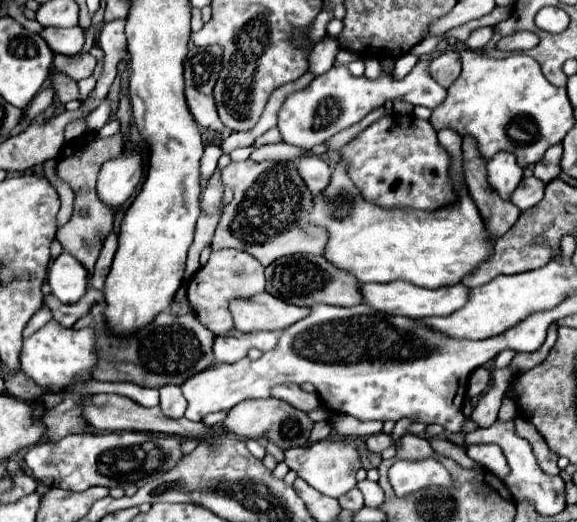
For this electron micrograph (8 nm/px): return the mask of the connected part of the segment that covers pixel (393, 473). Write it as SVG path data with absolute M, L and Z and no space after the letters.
M437 458L399 460L389 470L389 480L397 498L405 498L427 486L451 488L453 478Z

